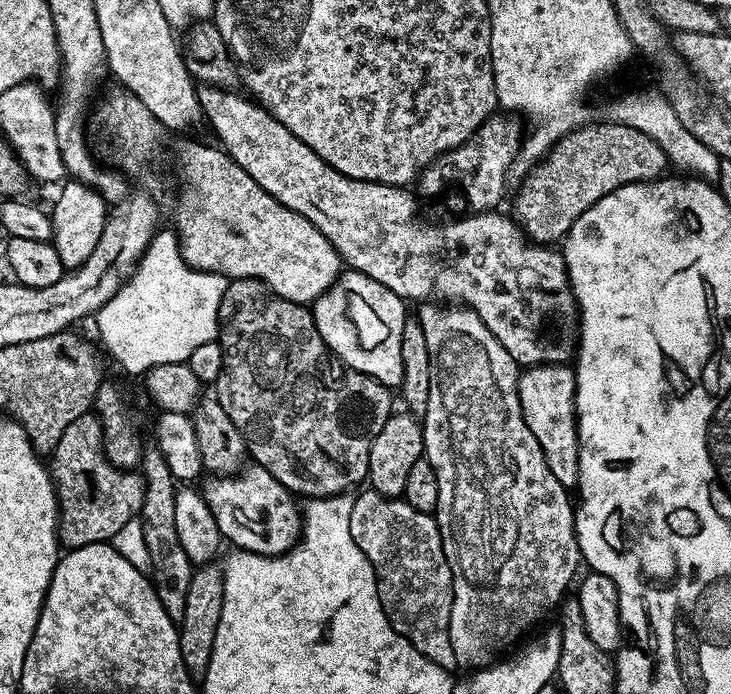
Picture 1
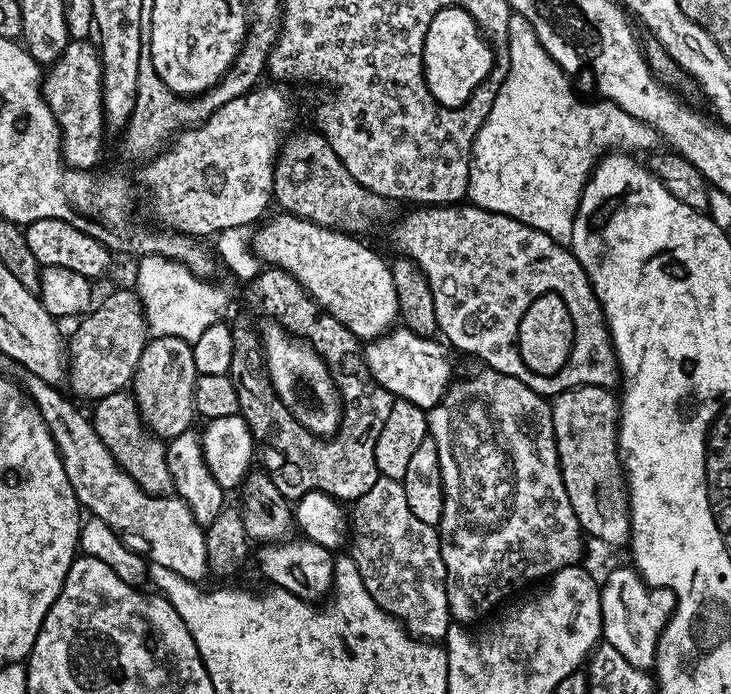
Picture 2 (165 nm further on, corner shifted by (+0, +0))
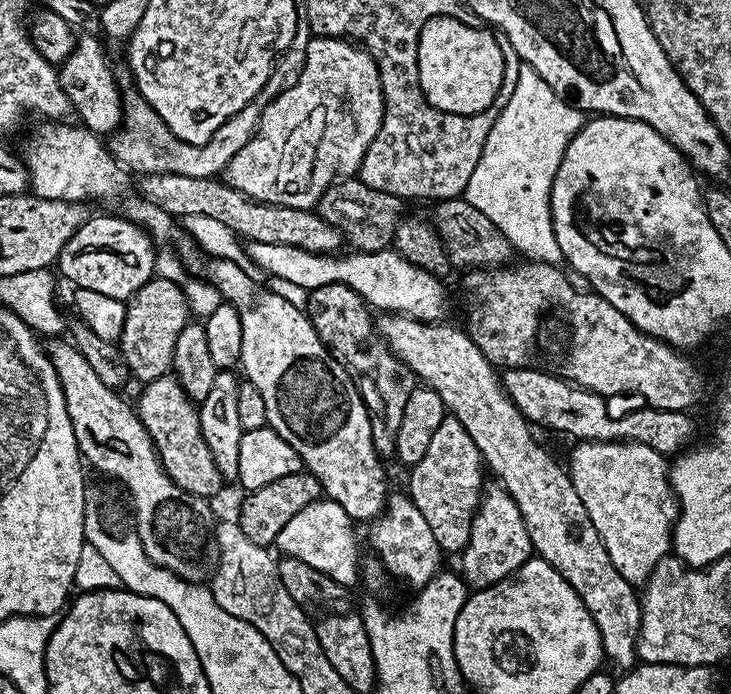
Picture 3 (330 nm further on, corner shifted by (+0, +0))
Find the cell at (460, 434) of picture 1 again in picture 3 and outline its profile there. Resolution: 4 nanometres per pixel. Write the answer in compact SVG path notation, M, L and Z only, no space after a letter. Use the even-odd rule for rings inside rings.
M502 486L495 487L489 487L481 495L480 506L472 517L468 545L458 556L462 579L472 590L489 588L499 580L505 580L534 556L530 534L526 530L524 519L520 517L514 498Z

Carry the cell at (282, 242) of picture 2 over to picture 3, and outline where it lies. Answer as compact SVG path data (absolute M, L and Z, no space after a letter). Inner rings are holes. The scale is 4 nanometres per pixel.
M403 314L379 317L378 331L392 353L427 387L442 398L445 409L462 422L474 438L487 471L497 476L499 483L514 498L530 534L535 555L550 562L566 582L582 598L598 634L602 638L604 655L627 670L637 663L636 639L640 629L640 597L637 589L618 574L610 554L574 490L567 467L560 464L536 441L533 425L517 410L504 391L497 369L474 346L463 327L451 328L445 322L414 320Z

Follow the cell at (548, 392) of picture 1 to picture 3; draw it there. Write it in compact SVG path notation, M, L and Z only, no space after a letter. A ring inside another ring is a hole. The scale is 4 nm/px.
M581 440L575 447L572 457L566 460L574 490L578 490L578 498L582 498L582 506L586 506L586 514L590 514L590 522L594 522L594 530L598 530L618 574L622 574L628 584L643 585L652 567L669 555L672 548L678 501L670 483L669 465L662 453L636 440Z

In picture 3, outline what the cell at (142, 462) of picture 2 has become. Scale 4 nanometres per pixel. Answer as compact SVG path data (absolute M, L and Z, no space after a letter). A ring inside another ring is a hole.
M175 375L159 376L147 381L140 392L140 401L134 407L142 426L150 434L152 444L160 459L164 472L172 479L174 486L182 486L195 496L213 498L226 484L214 462L214 454L210 446L206 446L206 438L202 438L202 426L197 405L189 400L186 390Z

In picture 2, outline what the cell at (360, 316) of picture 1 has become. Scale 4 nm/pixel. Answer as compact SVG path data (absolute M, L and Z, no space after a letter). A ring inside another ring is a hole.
M403 326L393 327L375 340L367 341L362 351L368 363L368 375L375 383L381 384L395 399L414 402L414 406L425 410L440 402L453 379L449 349L439 339L415 336Z

